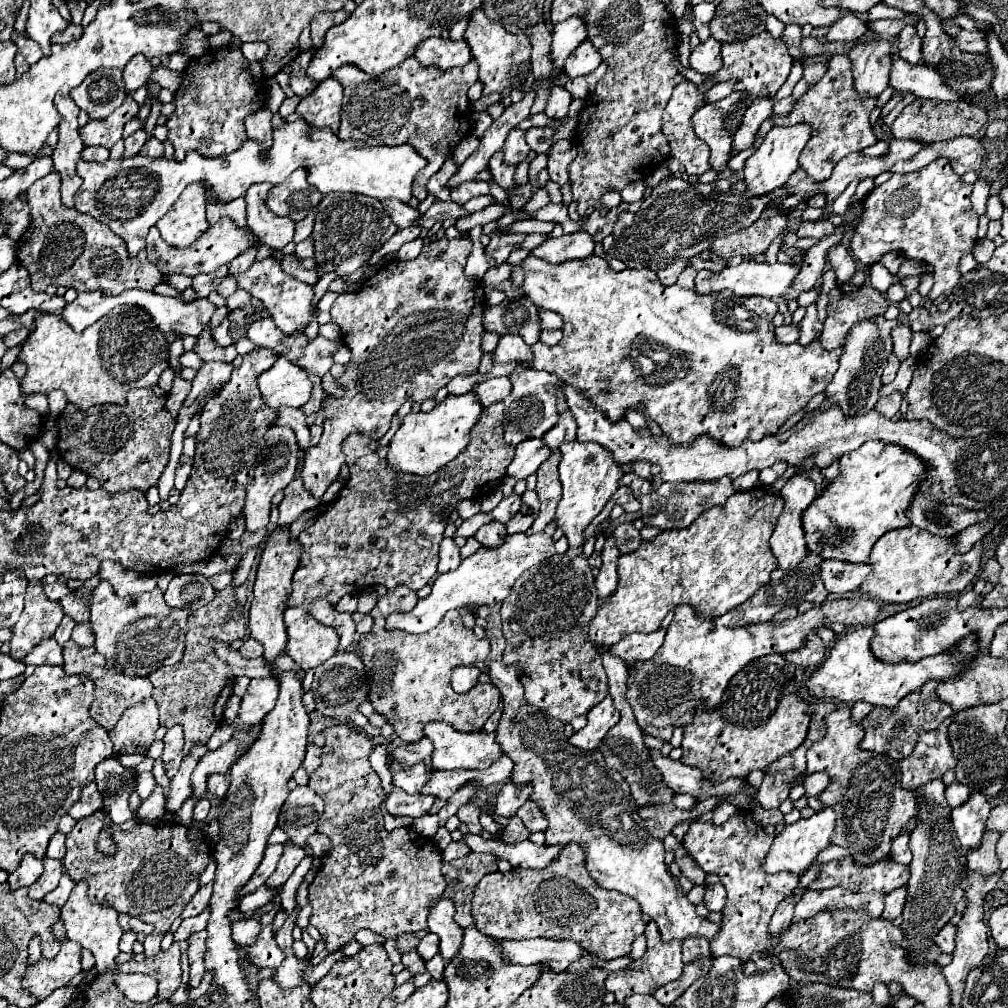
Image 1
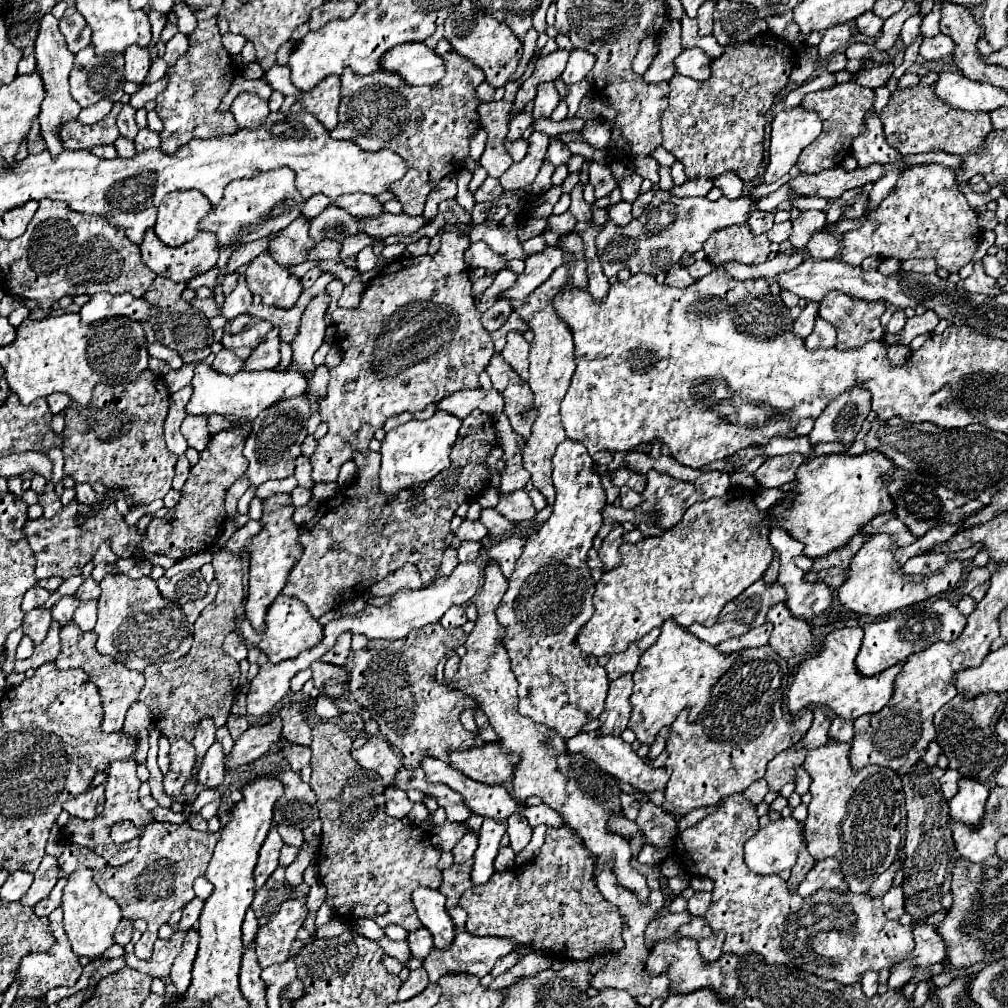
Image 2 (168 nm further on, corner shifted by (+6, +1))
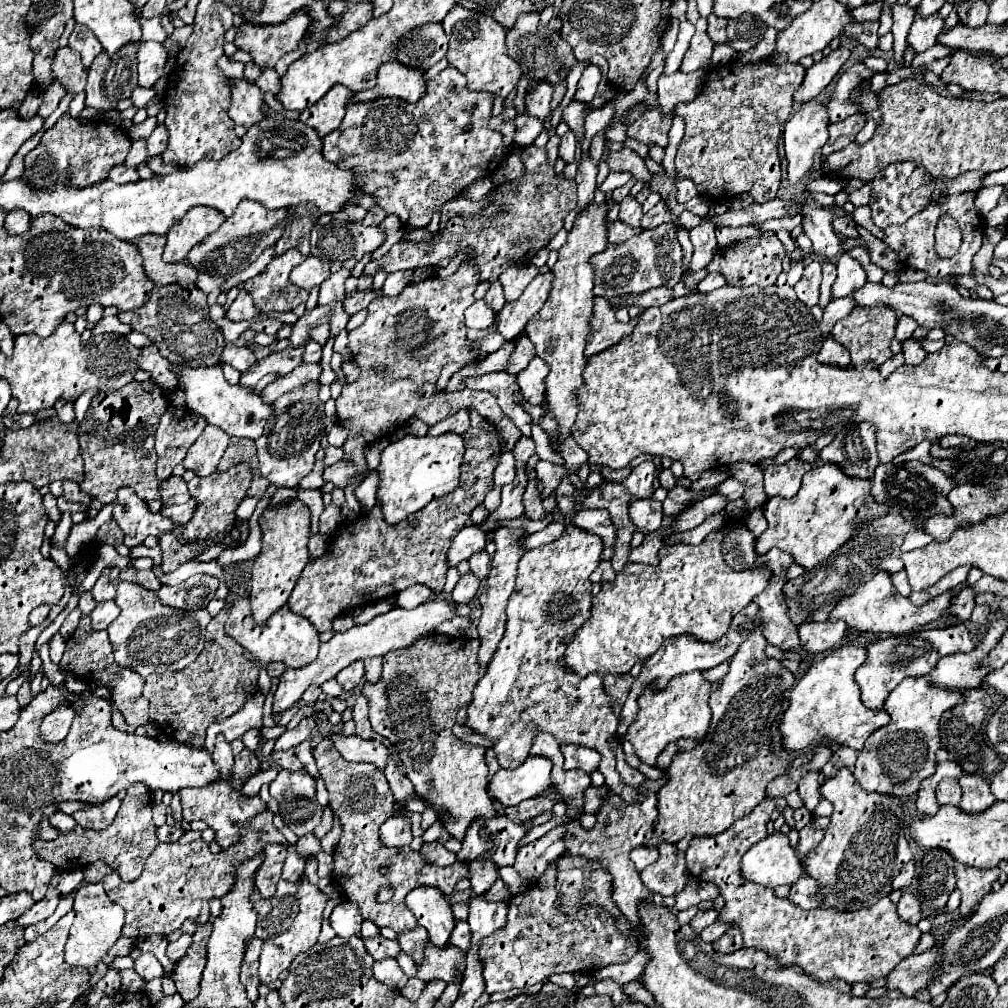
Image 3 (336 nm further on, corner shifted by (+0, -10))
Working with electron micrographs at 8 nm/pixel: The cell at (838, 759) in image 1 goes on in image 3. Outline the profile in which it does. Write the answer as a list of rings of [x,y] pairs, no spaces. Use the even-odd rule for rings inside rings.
[[[847,767],[827,777],[819,791],[821,797],[833,803],[833,813],[821,843],[807,855],[805,871],[823,885],[825,907],[839,911],[871,907],[879,897],[891,893],[893,879],[913,857],[905,835],[903,803],[899,797],[887,793],[865,793]]]

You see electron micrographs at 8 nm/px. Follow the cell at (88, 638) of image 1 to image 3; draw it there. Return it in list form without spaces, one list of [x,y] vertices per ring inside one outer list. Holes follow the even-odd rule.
[[[107,601],[107,603],[99,603],[93,611],[91,611],[91,629],[101,631],[107,629],[107,625],[119,615],[119,607],[115,605],[115,601]]]

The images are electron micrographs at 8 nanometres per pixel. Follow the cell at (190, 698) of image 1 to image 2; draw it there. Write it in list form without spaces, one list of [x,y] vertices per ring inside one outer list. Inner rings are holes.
[[[221,548],[211,564],[215,568],[219,590],[215,600],[199,614],[195,622],[193,648],[187,656],[175,662],[149,666],[145,670],[145,686],[139,694],[139,700],[151,708],[155,726],[161,728],[169,742],[179,738],[191,742],[203,716],[213,716],[217,726],[223,726],[239,690],[239,662],[223,652],[223,640],[237,628],[237,610],[241,610],[243,604],[241,556]]]

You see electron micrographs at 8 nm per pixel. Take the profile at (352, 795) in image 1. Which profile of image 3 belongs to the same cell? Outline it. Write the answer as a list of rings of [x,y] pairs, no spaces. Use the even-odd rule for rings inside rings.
[[[323,737],[319,745],[313,749],[313,757],[319,769],[319,775],[325,781],[325,787],[329,791],[329,807],[333,809],[333,815],[341,823],[341,839],[333,853],[333,871],[331,881],[337,885],[347,901],[355,903],[363,915],[363,919],[373,921],[377,927],[389,927],[397,933],[403,933],[403,929],[417,929],[419,923],[415,921],[415,915],[407,911],[405,895],[415,887],[437,887],[443,895],[451,895],[455,889],[457,879],[469,877],[467,865],[457,861],[447,867],[439,867],[435,863],[429,863],[421,857],[419,851],[413,851],[411,847],[387,847],[381,843],[379,827],[393,815],[395,797],[387,785],[387,779],[383,771],[379,771],[371,763],[349,763],[341,757],[341,753],[335,749],[333,741]],[[381,887],[391,887],[393,897],[387,903],[377,901],[377,893]]]

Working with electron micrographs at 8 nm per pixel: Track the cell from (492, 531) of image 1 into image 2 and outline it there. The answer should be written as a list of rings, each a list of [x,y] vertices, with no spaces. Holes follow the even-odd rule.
[[[463,520],[453,534],[459,540],[481,540],[483,536],[487,536],[487,528],[479,520]]]

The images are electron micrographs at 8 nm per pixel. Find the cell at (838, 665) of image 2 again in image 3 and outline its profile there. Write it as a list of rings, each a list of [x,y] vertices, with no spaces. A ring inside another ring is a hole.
[[[843,645],[833,649],[827,657],[813,663],[809,671],[803,675],[803,679],[795,685],[791,693],[791,705],[783,715],[781,721],[781,733],[783,733],[783,745],[789,751],[805,749],[819,739],[835,741],[839,745],[847,745],[851,749],[861,751],[865,739],[877,731],[879,727],[889,723],[887,711],[879,709],[867,709],[863,701],[859,699],[859,687],[853,679],[857,667],[865,661],[867,649],[865,647],[853,647]]]

